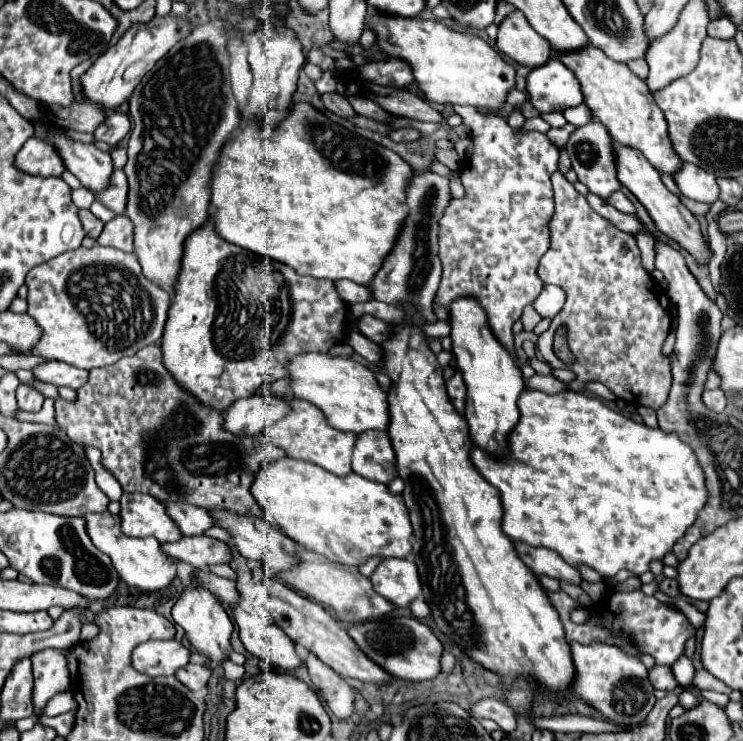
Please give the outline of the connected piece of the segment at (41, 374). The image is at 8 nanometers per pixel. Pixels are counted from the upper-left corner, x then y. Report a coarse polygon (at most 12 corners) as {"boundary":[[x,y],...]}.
{"boundary":[[41,362],[31,372],[41,382],[85,384],[89,372],[65,362]]}

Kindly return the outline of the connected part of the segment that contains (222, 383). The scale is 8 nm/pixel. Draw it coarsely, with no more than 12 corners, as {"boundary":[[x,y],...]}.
{"boundary":[[207,222],[161,338],[167,372],[225,412],[345,340],[331,280]]}

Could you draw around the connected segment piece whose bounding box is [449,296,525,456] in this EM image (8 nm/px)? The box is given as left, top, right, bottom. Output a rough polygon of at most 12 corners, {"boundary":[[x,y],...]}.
{"boundary":[[481,304],[449,306],[473,444],[507,454],[525,390]]}

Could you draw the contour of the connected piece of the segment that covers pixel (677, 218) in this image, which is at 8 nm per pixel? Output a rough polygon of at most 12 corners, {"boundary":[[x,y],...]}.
{"boundary":[[615,144],[619,182],[697,262],[713,254],[695,216],[637,148]]}

